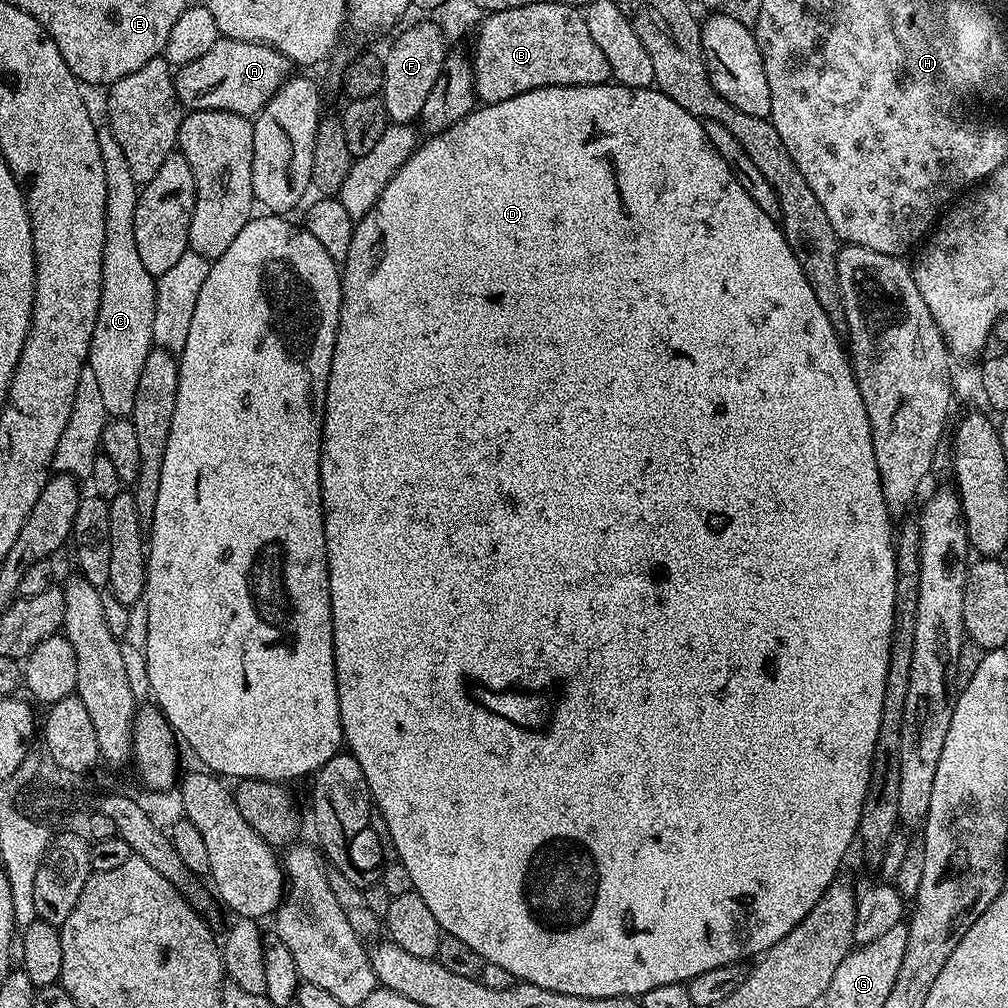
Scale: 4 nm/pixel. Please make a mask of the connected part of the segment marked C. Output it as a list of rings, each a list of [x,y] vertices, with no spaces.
[[[97,127],[96,137],[102,150],[102,162],[106,166],[106,238],[102,250],[102,298],[98,306],[98,322],[94,322],[94,334],[90,338],[87,366],[94,370],[98,378],[99,391],[109,417],[128,418],[134,410],[134,394],[138,394],[142,366],[154,347],[152,335],[157,277],[152,276],[146,266],[142,266],[142,258],[138,255],[138,245],[134,238],[134,206],[138,206],[140,193],[134,174],[130,174],[130,165],[126,163],[126,154],[122,154],[122,146],[118,146],[118,138],[114,138],[111,128]]]

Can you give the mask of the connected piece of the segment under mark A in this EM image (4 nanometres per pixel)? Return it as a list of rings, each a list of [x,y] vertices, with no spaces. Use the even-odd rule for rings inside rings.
[[[221,38],[206,50],[206,54],[202,54],[202,58],[179,65],[174,79],[176,93],[185,109],[194,112],[226,110],[252,118],[263,110],[270,98],[274,98],[289,75],[289,60],[268,44]]]

